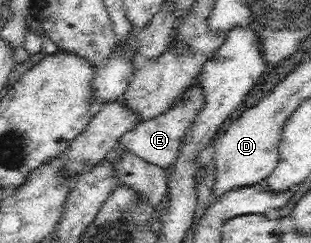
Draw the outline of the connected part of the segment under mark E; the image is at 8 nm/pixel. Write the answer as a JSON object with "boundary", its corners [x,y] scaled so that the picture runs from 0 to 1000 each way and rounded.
{"boundary":[[[627,342],[576,395],[576,407],[559,420],[559,432],[534,465],[521,465],[508,481],[489,481],[489,490],[457,490],[424,539],[392,556],[376,601],[379,634],[395,613],[412,613],[412,626],[424,626],[424,634],[463,654],[469,667],[524,691],[553,683],[559,663],[572,654],[572,638],[579,638],[579,609],[585,609],[588,572],[598,564],[611,510],[653,444],[650,428],[653,374],[646,370],[646,346]]]}

